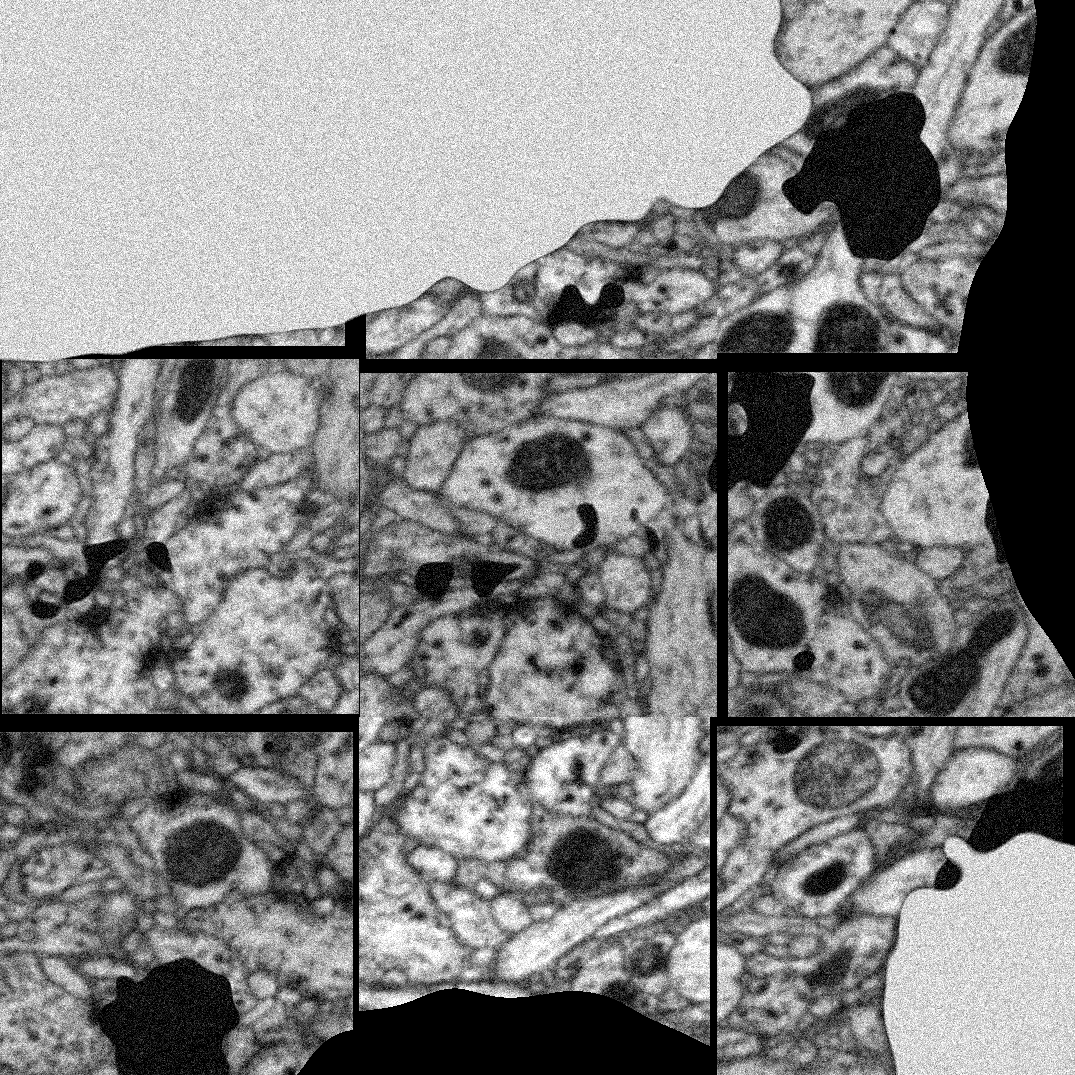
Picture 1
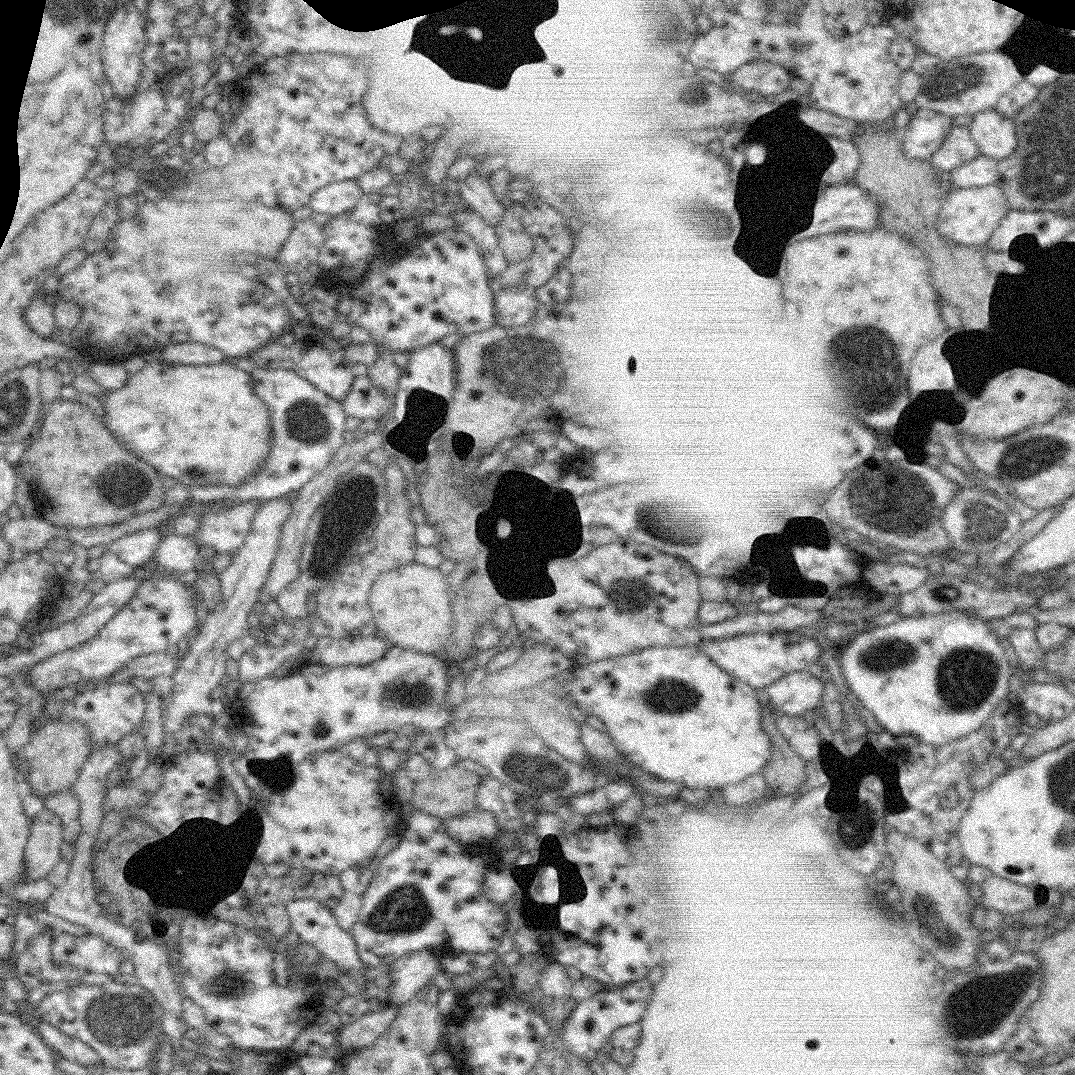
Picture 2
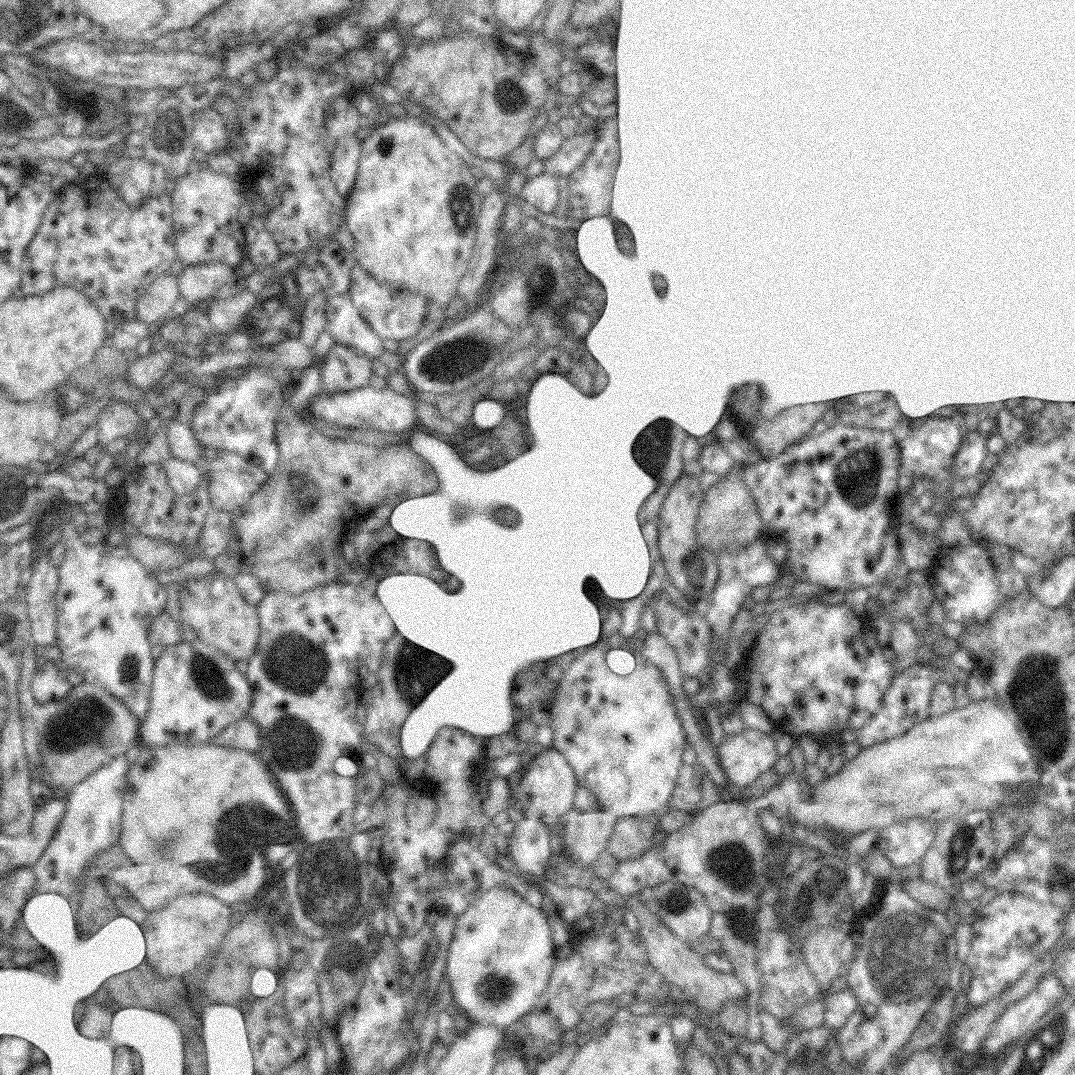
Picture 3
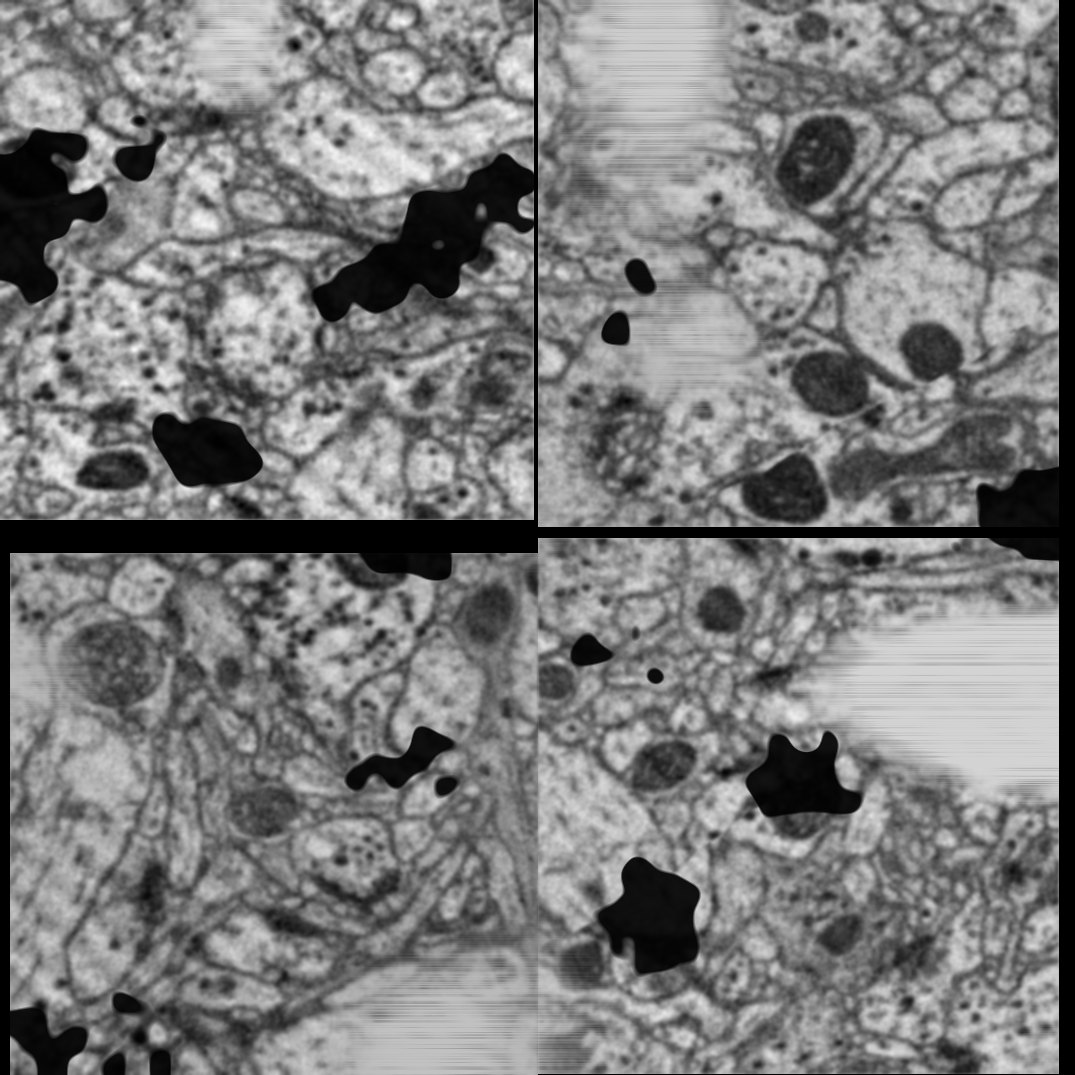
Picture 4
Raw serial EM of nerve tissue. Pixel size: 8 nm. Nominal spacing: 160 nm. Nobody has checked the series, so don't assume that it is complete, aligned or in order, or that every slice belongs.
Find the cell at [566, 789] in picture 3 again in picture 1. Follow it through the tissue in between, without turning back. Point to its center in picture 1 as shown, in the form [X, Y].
[621, 404]

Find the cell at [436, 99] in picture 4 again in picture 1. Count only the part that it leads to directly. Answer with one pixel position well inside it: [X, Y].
[668, 430]

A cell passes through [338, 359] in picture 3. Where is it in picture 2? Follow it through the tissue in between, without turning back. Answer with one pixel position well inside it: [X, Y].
[365, 401]

